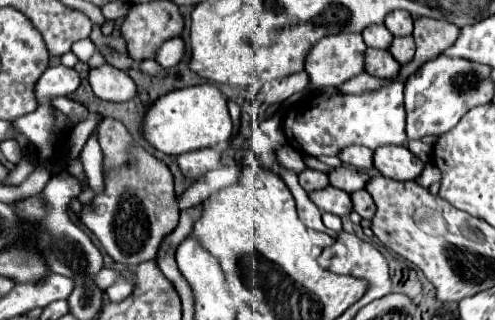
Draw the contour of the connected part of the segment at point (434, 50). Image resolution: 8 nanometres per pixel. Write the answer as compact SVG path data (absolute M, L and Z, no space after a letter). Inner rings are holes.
M417 17L415 19L415 29L413 29L413 39L417 45L415 57L411 63L407 63L401 71L401 79L407 79L413 71L417 71L425 61L441 55L453 41L457 39L459 27L449 23L449 21L439 21L431 17Z

